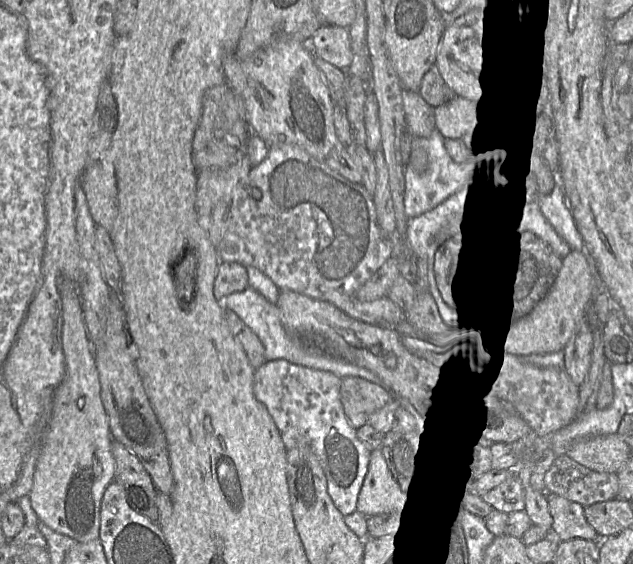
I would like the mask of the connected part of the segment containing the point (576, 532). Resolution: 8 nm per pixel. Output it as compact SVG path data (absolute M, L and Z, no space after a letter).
M545 493L553 518L551 534L559 542L582 538L601 543L602 538L587 522L584 507L553 493Z

